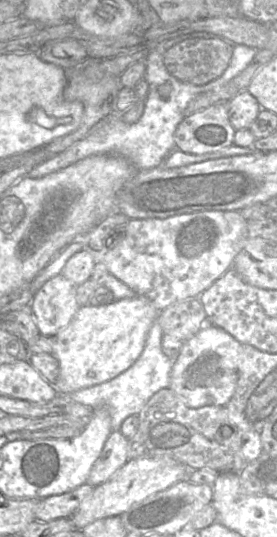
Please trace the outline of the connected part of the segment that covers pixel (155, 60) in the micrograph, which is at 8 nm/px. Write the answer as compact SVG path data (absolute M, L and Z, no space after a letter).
M233 45L232 56L227 68L215 80L204 85L182 82L172 76L164 66L163 54L155 48L149 48L145 58L144 79L149 89L145 101L144 112L140 119L132 124L125 123L119 115L113 114L105 122L77 141L63 152L51 156L32 168L26 176L41 178L50 173L64 169L84 158L97 154L120 155L130 161L138 169L150 169L163 164L167 155L175 149L174 133L180 122L187 116L186 108L197 95L225 85L229 80L244 70L255 57L257 50L245 45Z

